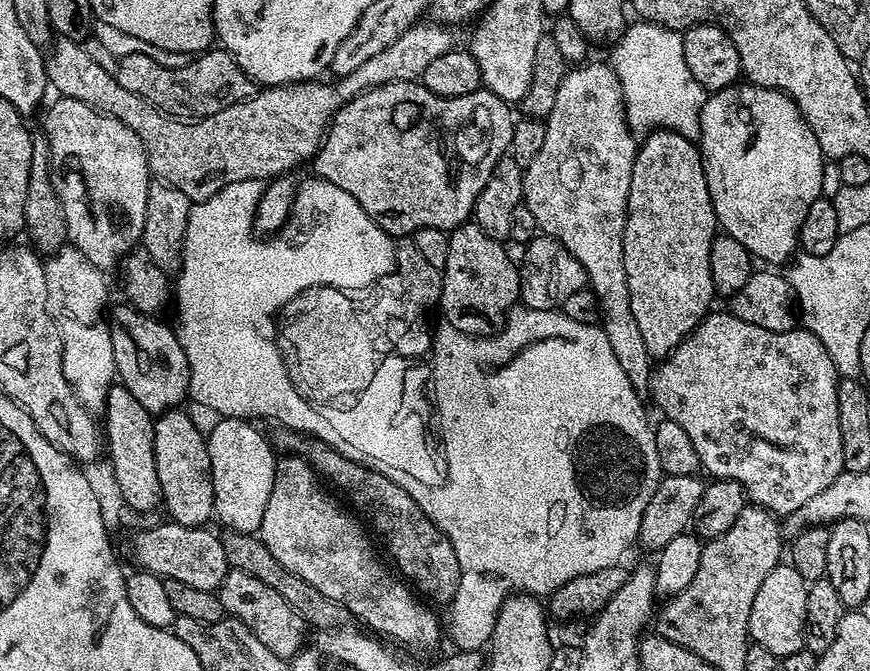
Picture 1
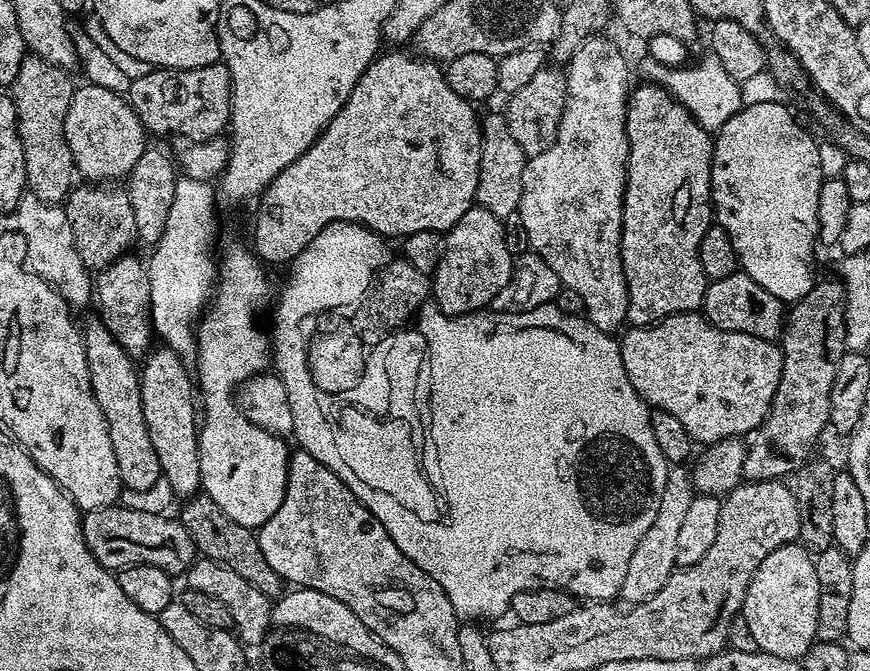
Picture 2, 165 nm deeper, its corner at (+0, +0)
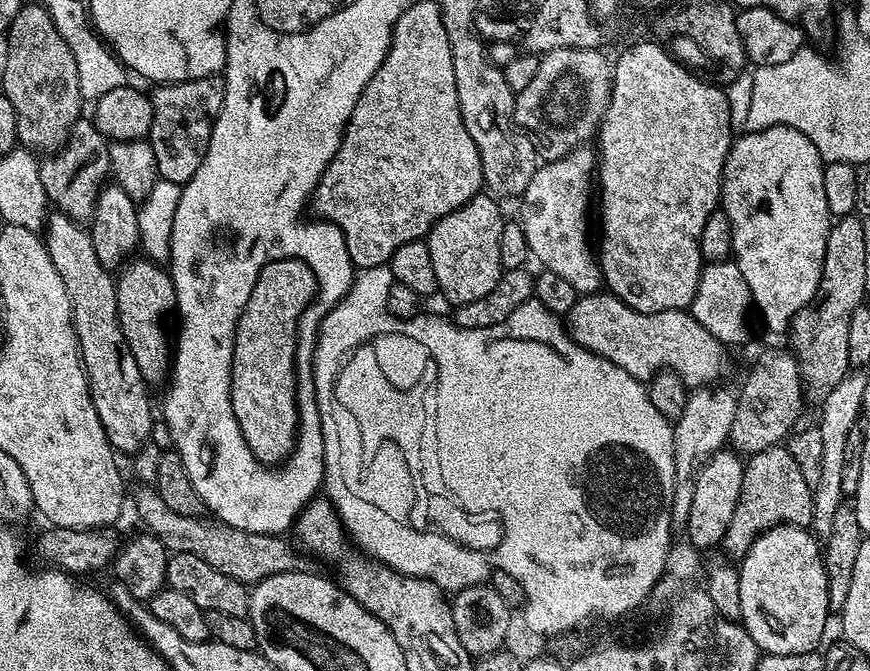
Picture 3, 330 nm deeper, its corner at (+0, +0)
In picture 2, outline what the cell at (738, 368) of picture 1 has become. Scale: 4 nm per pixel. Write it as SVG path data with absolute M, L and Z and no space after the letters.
M699 311L679 312L655 323L629 327L618 343L630 386L638 390L645 404L666 414L674 414L674 418L686 426L686 434L690 434L692 441L700 446L731 436L744 438L751 434L766 418L782 378L784 353L780 351L779 343L754 338L754 334L722 330Z

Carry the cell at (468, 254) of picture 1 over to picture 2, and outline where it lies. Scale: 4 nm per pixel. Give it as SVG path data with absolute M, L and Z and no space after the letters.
M479 206L466 210L466 214L462 214L462 218L458 218L458 222L454 222L454 226L449 228L444 236L444 253L431 277L437 306L448 316L465 316L471 312L487 309L498 294L498 290L502 290L502 286L510 282L513 263L514 253L506 246L503 219Z

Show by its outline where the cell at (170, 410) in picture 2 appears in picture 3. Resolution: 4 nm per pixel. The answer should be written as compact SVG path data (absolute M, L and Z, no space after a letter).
M147 258L136 259L129 259L115 277L118 326L122 330L122 338L126 338L126 346L130 346L130 354L134 354L134 362L138 362L138 370L142 370L145 384L155 386L161 383L160 385L163 385L169 379L170 361L174 355L170 347L170 332L168 336L168 315L176 312L176 291L171 275L163 267Z

